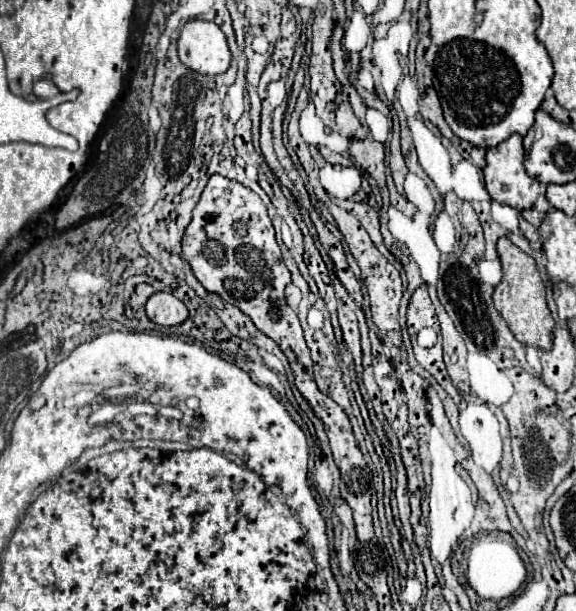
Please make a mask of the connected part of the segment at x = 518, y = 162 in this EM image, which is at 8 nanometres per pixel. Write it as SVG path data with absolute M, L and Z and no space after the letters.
M511 135L507 141L499 143L497 147L487 151L487 165L483 169L485 175L485 187L489 191L489 195L509 207L515 207L519 211L523 209L531 209L537 201L537 197L541 195L541 185L527 175L525 171L525 149L523 149L523 137L521 135Z

